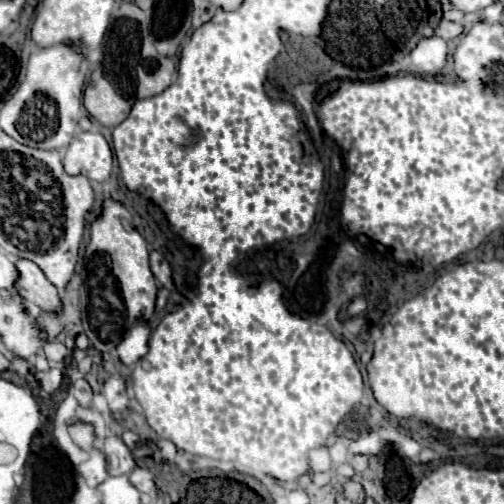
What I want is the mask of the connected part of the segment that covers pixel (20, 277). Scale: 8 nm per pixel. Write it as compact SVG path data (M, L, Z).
M17 258L15 266L17 266L17 282L13 284L13 290L21 298L37 304L43 310L57 310L61 306L57 288L53 288L53 284L45 278L45 274L37 264L33 264L31 260Z

